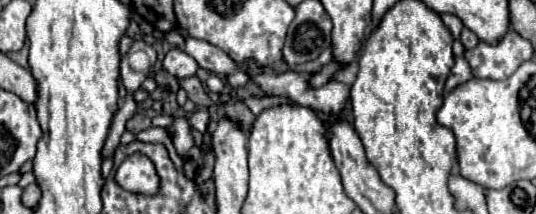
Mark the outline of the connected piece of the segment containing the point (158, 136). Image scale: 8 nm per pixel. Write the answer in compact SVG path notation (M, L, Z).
M150 127L149 129L138 133L136 135L136 138L139 141L145 143L163 144L169 152L169 157L171 157L171 161L175 163L175 167L183 167L183 159L179 157L177 153L175 153L172 138L169 137L167 129L160 127Z

